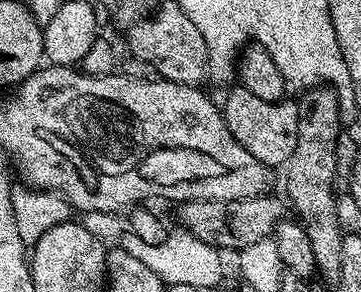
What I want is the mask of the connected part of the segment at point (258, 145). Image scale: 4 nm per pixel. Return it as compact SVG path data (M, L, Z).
M237 86L223 103L225 125L227 130L231 130L235 142L247 150L247 154L255 154L255 158L267 166L285 166L295 154L297 139L301 134L299 108L296 103L280 104L277 100L264 98L264 95L247 91L244 86Z

